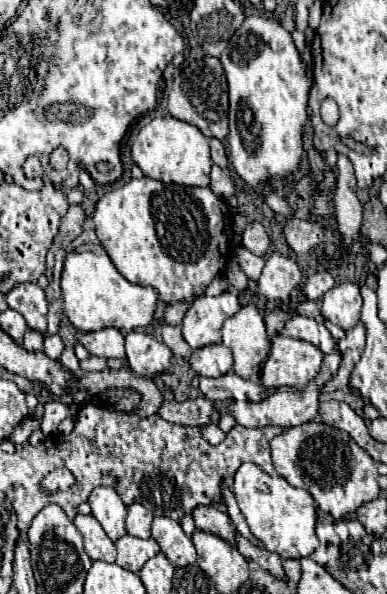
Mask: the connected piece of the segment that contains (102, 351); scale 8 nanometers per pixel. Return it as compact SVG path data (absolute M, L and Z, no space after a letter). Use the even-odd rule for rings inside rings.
M102 329L96 333L80 333L78 341L90 355L104 359L124 359L124 335L118 329Z

